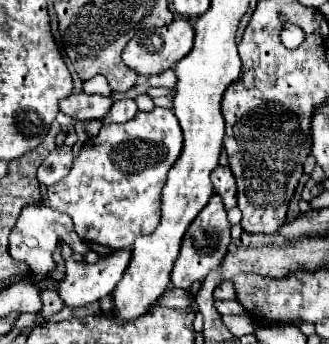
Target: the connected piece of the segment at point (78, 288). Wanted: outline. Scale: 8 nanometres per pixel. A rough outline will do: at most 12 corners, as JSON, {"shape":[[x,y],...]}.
{"shape":[[116,249],[96,263],[69,259],[58,289],[70,307],[96,303],[122,279],[130,249]]}

